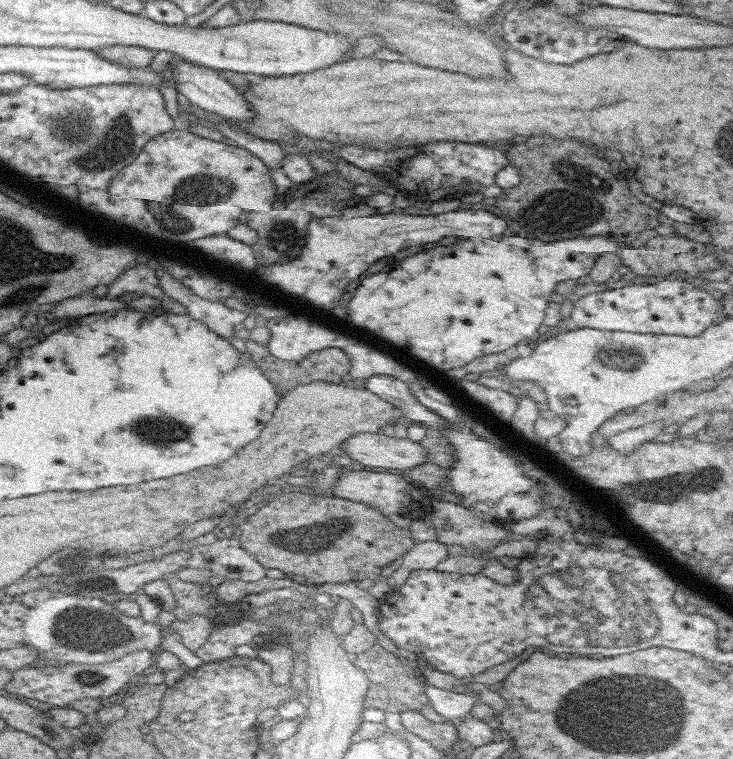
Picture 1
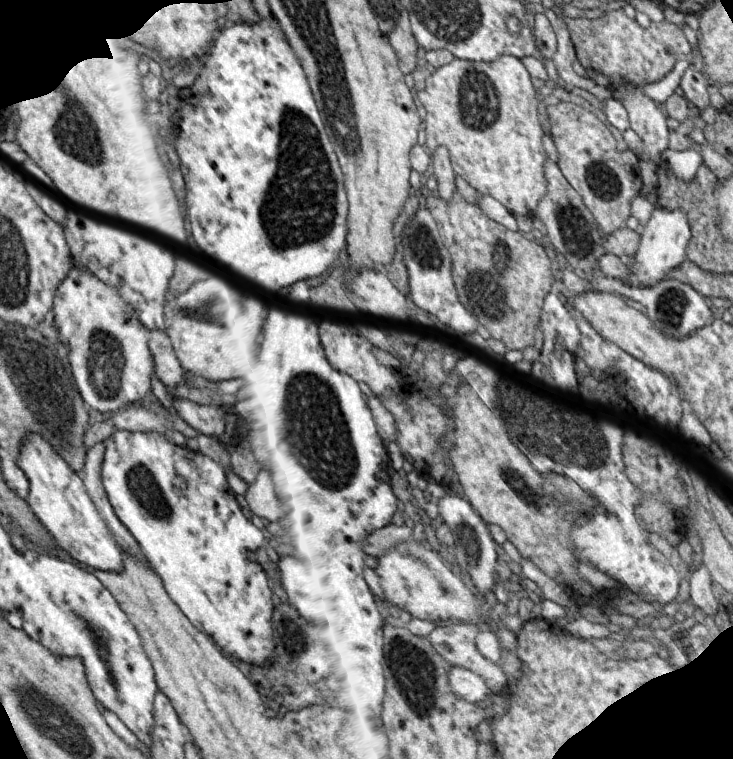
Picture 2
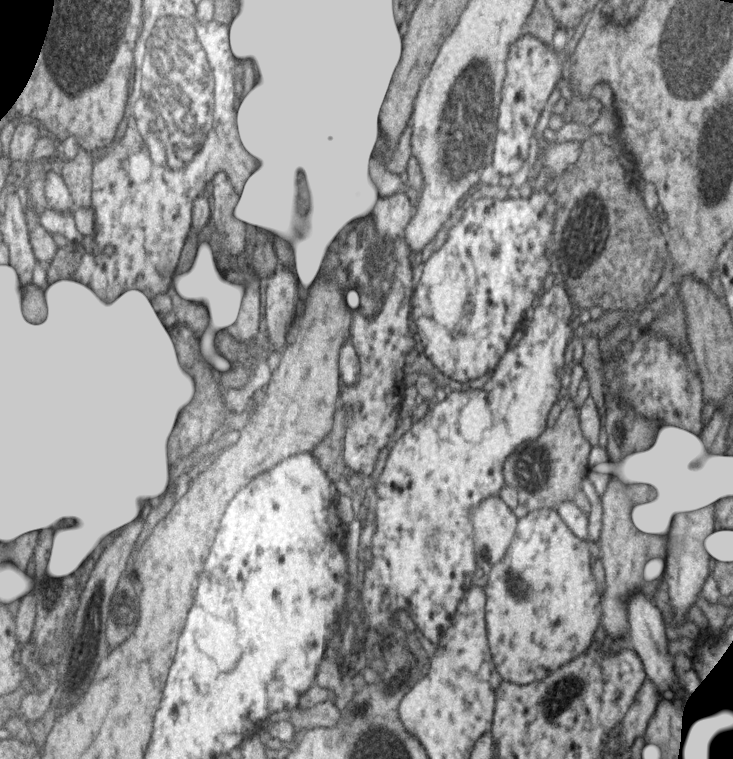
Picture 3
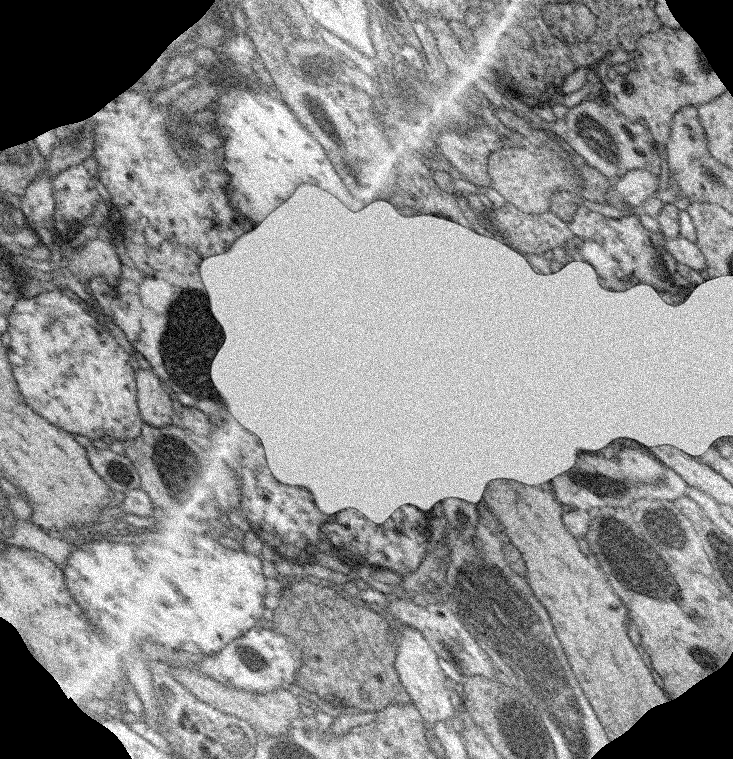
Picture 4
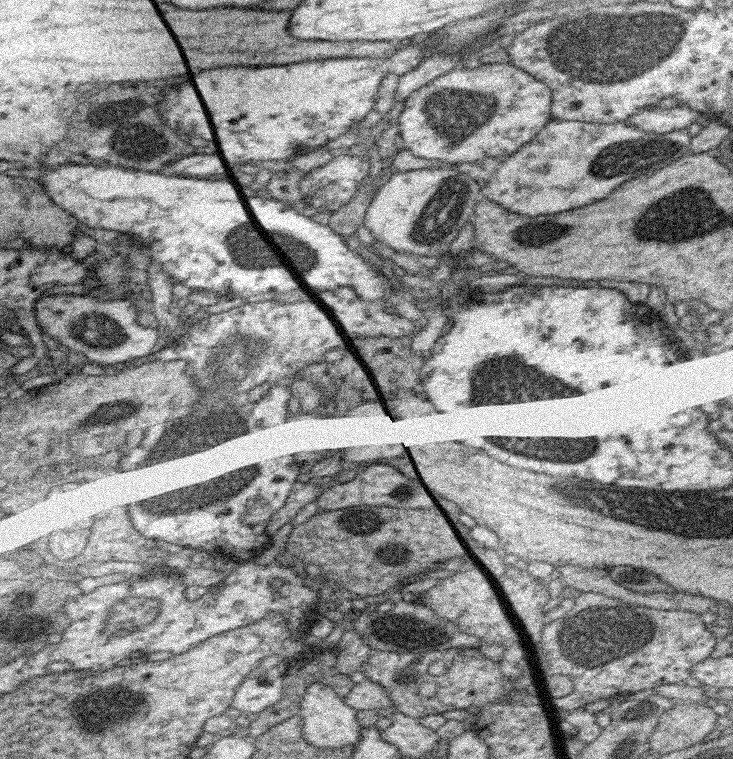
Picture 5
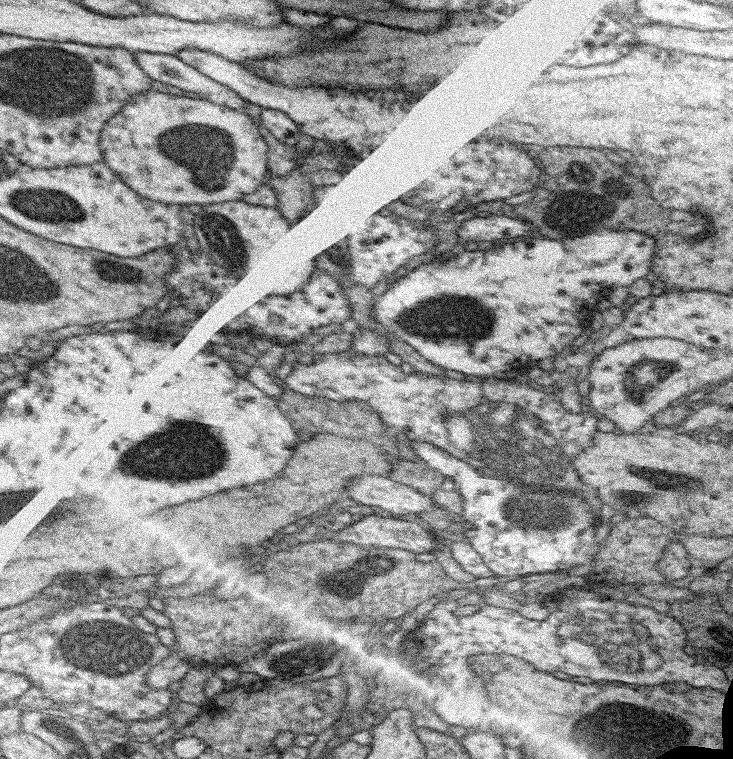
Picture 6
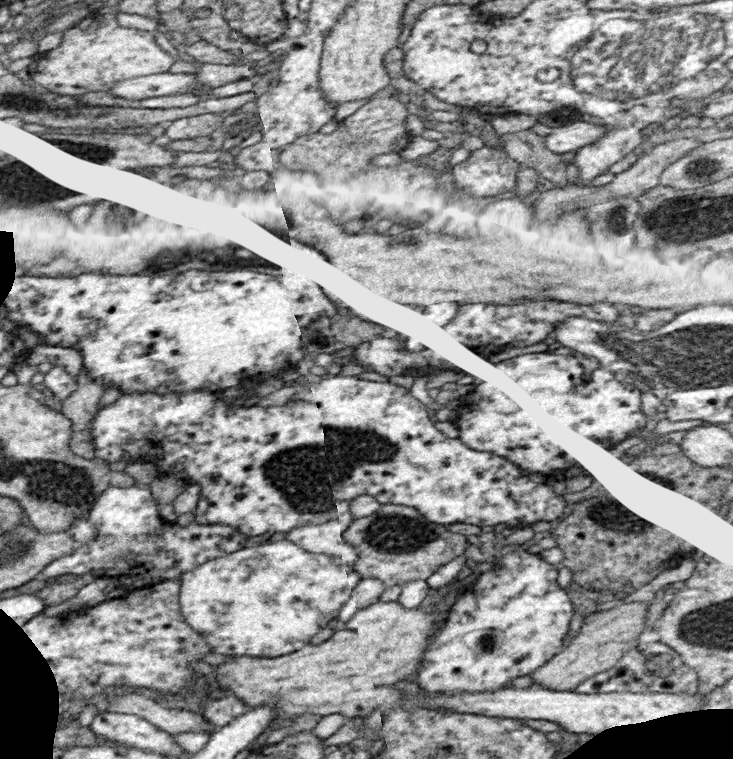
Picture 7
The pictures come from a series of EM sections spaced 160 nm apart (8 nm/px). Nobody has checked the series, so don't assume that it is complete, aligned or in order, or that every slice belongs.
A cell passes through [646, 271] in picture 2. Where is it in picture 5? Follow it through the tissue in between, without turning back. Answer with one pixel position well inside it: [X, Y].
[329, 722]

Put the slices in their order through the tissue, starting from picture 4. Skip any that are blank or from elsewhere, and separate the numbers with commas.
4, 7, 3, 1, 6, 5, 2

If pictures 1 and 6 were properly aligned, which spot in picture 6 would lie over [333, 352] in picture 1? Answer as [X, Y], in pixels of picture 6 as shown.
[361, 401]

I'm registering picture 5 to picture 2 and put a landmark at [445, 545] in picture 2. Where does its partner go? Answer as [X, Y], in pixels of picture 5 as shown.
[139, 312]

